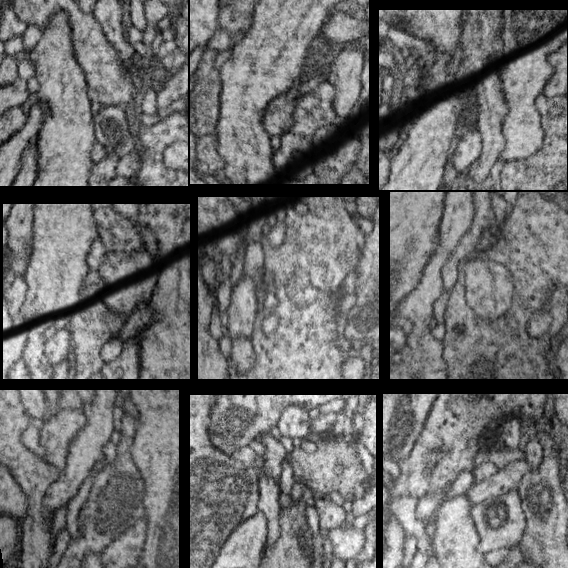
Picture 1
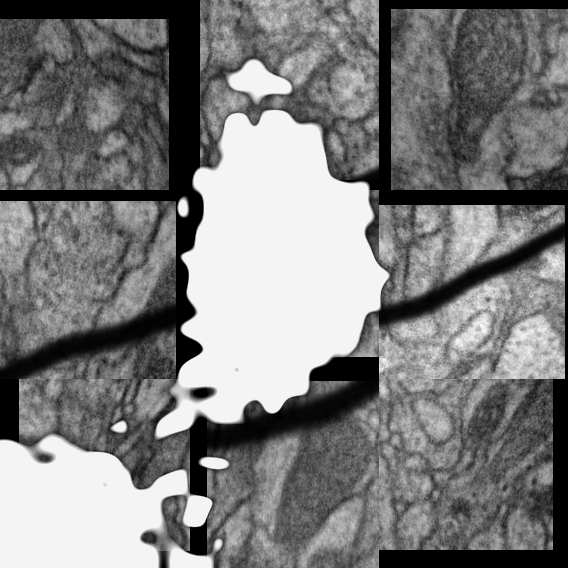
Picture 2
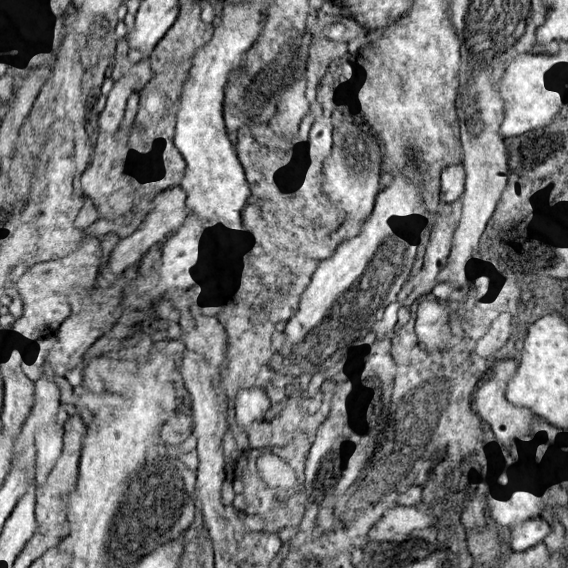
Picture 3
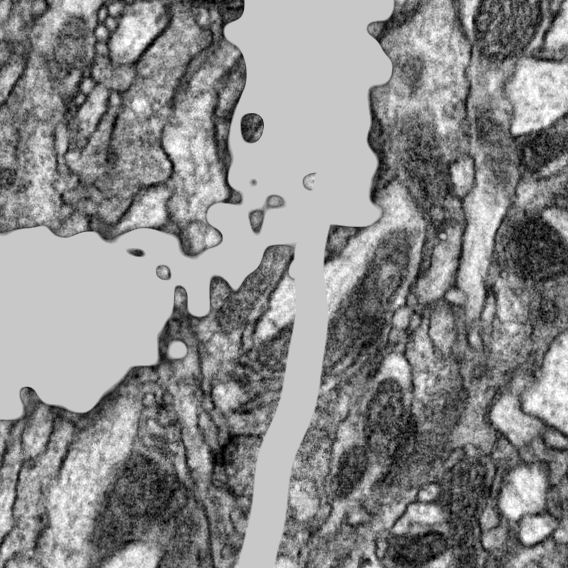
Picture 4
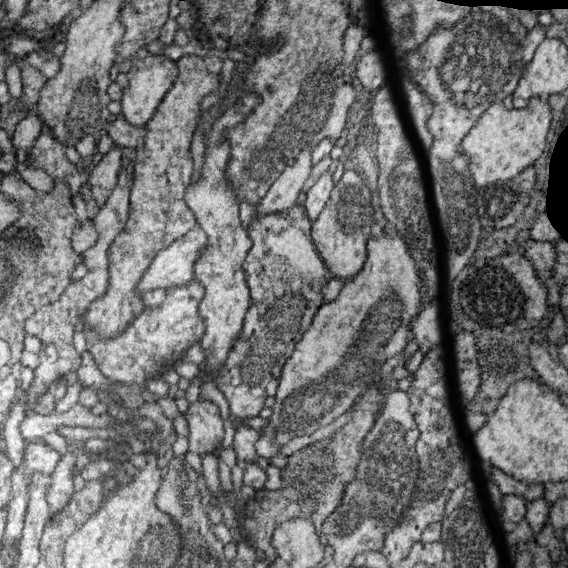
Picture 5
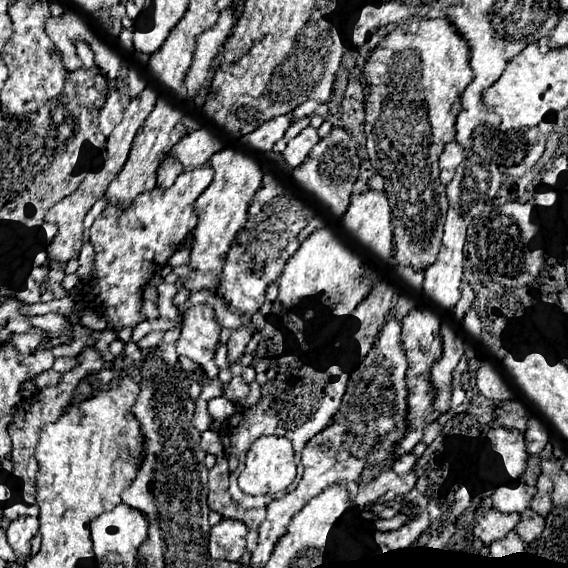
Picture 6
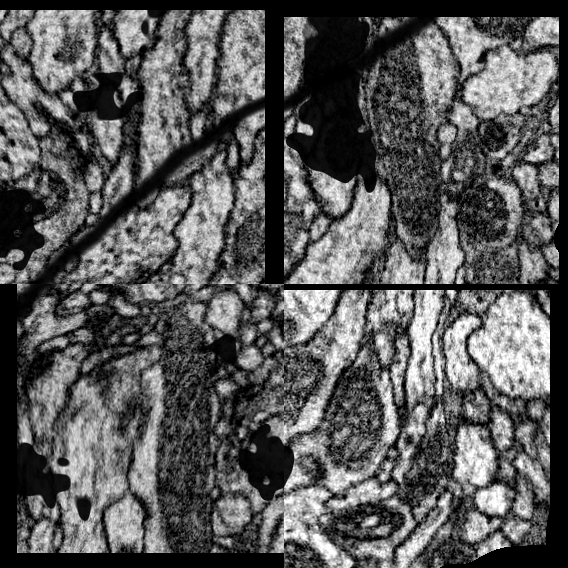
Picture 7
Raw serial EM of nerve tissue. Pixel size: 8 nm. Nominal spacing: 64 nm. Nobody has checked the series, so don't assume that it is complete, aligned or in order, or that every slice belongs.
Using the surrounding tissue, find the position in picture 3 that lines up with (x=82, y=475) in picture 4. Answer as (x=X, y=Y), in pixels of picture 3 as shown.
(x=98, y=482)

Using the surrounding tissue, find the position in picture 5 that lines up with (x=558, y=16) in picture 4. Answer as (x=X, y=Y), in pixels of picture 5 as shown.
(x=533, y=63)

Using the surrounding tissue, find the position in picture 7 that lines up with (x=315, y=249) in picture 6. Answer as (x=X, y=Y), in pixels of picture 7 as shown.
(x=299, y=275)

